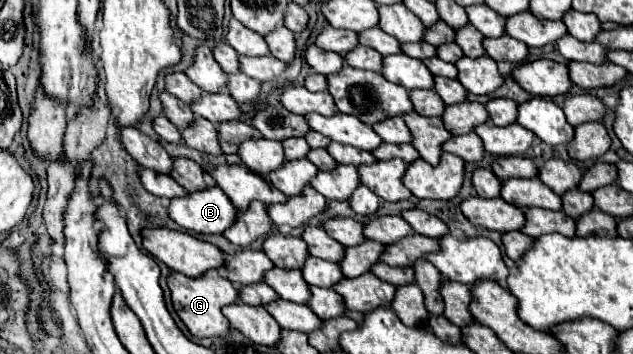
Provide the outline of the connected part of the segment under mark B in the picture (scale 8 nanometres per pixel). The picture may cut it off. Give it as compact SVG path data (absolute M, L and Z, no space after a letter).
M218 186L170 200L168 214L176 224L196 234L224 234L238 218L236 206Z

